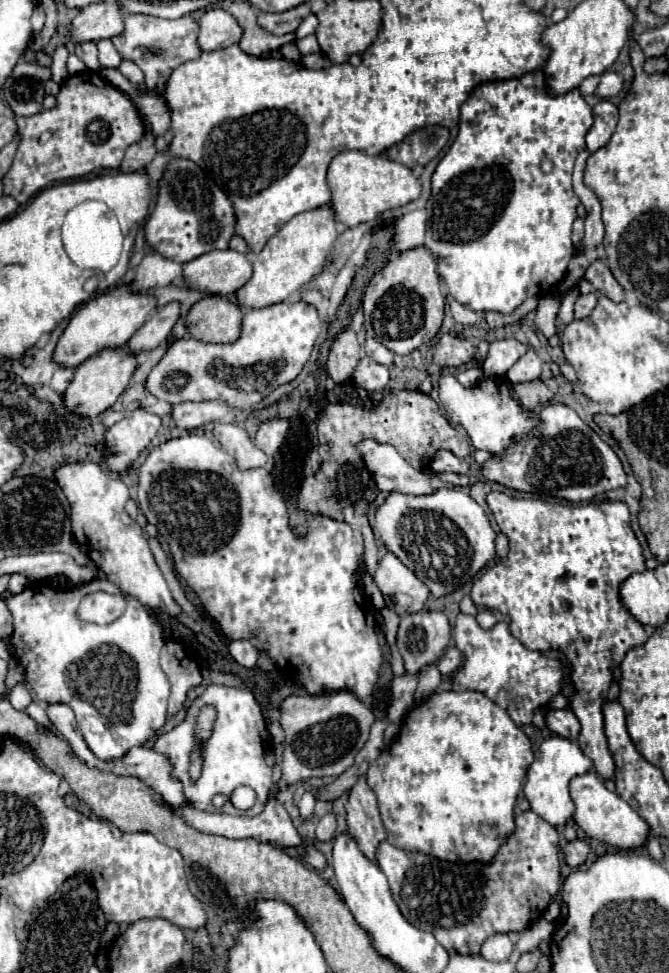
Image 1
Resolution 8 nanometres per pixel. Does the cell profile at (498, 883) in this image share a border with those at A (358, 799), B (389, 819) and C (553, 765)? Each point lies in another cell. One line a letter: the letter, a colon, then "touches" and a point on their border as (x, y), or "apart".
A: touches (377, 849)
B: touches (455, 861)
C: touches (544, 819)

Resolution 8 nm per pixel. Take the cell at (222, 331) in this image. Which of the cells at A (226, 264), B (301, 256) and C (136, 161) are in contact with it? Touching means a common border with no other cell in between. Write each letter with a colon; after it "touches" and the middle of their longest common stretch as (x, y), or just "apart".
A: touches (216, 294)
B: touches (239, 304)
C: apart

